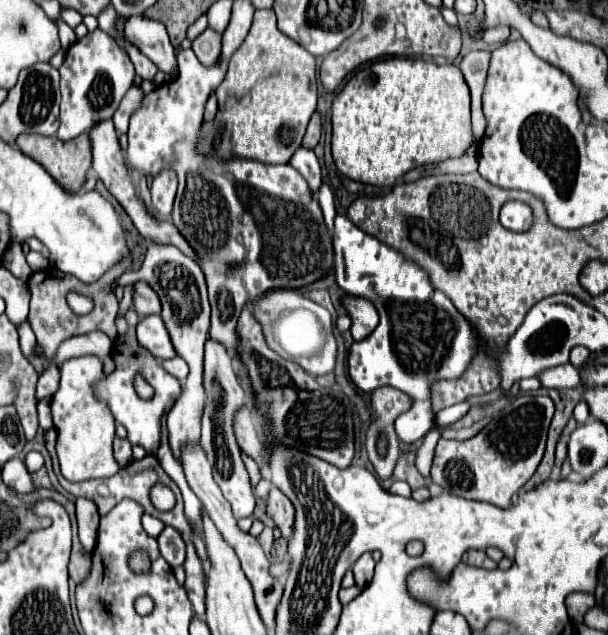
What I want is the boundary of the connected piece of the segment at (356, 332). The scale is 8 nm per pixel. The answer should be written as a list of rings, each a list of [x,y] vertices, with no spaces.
[[[350,294],[340,298],[340,302],[348,312],[348,316],[352,318],[352,328],[350,328],[352,338],[364,340],[366,336],[370,336],[378,324],[376,308],[368,300],[362,300],[360,296],[350,296]]]

